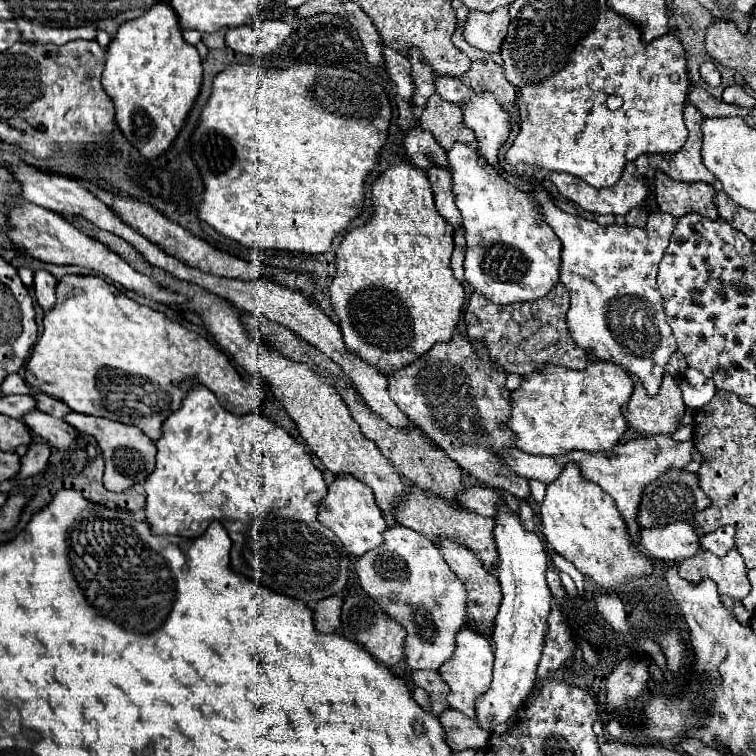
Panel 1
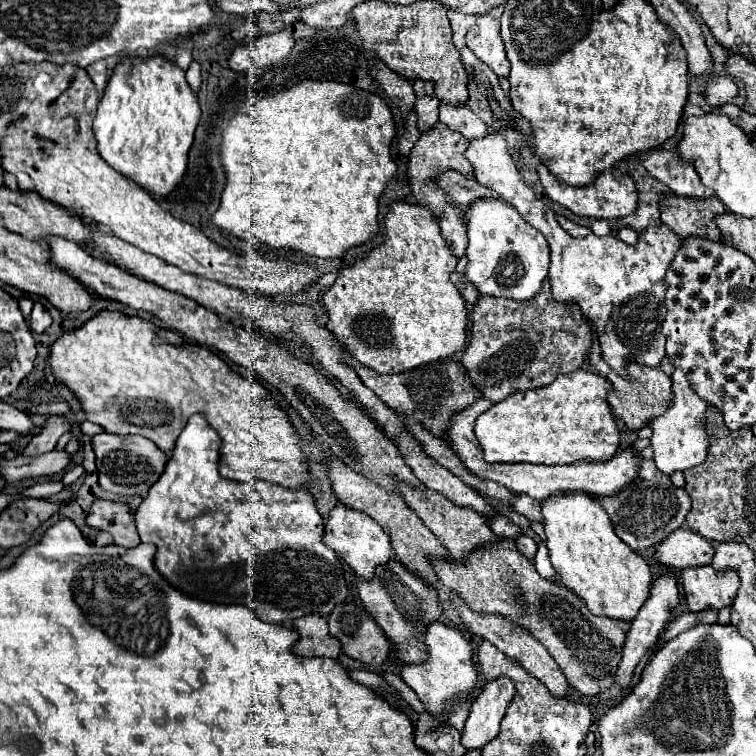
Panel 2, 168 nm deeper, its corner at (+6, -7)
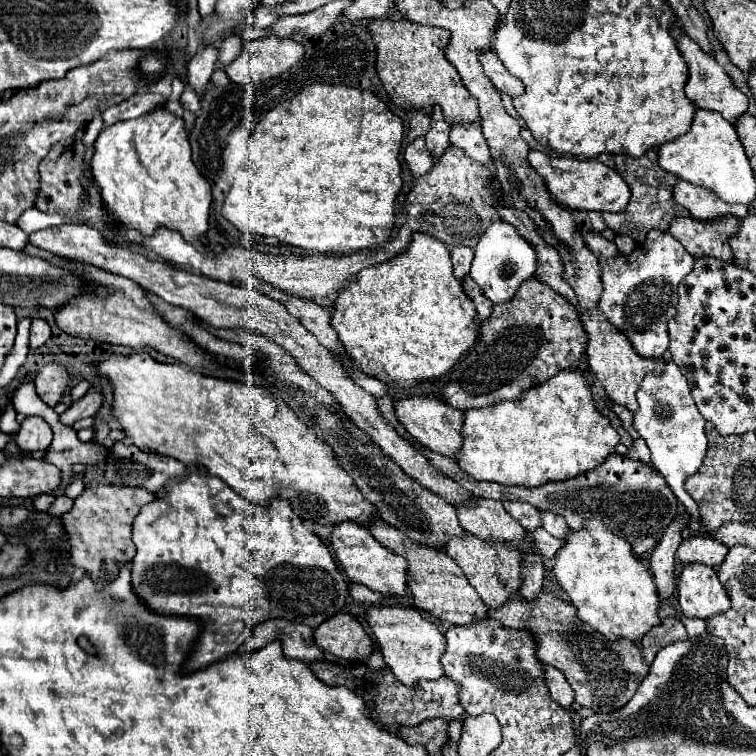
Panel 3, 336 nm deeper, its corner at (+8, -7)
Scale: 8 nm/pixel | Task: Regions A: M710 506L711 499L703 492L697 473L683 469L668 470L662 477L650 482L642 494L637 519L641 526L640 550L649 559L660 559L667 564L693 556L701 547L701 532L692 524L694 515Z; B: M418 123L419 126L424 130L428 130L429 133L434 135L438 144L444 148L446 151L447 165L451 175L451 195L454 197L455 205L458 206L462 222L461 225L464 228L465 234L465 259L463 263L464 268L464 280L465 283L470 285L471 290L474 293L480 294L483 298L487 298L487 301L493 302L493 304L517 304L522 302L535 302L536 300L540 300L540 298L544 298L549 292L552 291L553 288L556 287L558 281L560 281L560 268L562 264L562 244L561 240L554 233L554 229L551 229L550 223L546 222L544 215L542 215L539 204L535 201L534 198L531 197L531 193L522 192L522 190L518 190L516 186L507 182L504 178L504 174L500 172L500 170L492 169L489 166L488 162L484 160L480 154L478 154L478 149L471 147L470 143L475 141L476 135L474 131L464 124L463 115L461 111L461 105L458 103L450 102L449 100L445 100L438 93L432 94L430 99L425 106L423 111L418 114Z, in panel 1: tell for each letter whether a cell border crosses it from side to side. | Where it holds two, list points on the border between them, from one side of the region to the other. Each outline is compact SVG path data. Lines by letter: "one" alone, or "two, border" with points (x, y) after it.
A: two, border (691, 523), (680, 520), (666, 525), (641, 528)
B: two, border (469, 144), (465, 141), (456, 140), (446, 151)

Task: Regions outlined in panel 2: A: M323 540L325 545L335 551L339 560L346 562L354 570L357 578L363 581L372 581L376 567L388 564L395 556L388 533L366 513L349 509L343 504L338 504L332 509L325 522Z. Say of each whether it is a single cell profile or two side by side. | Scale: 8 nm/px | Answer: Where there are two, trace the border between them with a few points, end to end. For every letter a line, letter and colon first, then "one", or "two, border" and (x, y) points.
A: one

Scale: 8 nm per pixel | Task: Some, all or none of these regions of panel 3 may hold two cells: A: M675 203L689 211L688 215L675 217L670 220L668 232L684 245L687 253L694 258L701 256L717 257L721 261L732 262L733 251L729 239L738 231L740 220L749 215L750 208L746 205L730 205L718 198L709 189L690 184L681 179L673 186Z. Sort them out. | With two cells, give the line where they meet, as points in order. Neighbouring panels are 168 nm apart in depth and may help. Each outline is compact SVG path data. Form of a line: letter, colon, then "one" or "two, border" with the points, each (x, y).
A: two, border (688, 215), (699, 220), (718, 219), (725, 215), (732, 215), (739, 220)

